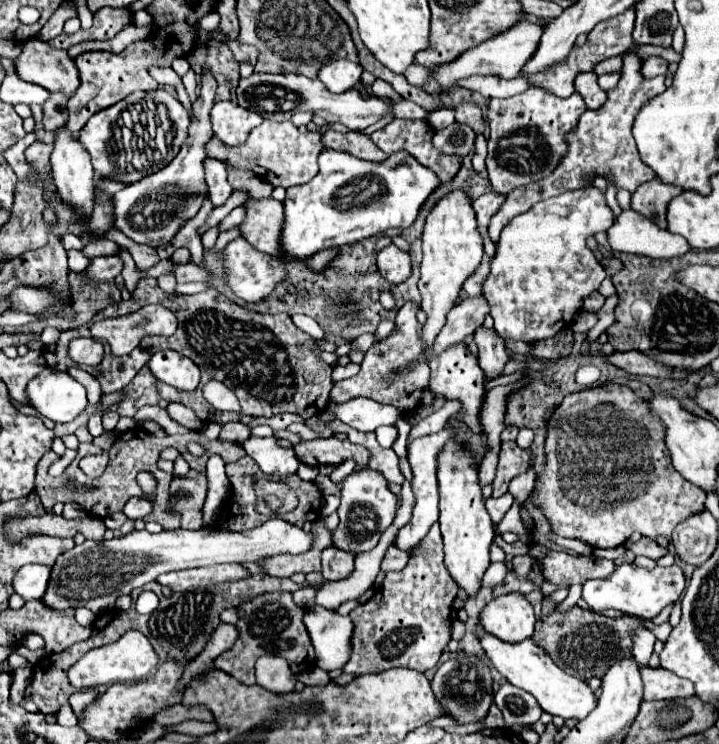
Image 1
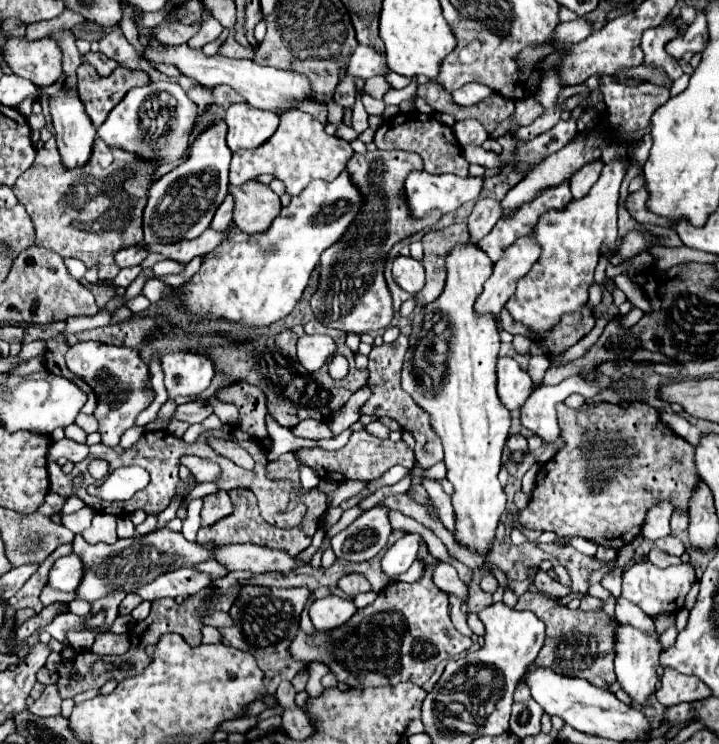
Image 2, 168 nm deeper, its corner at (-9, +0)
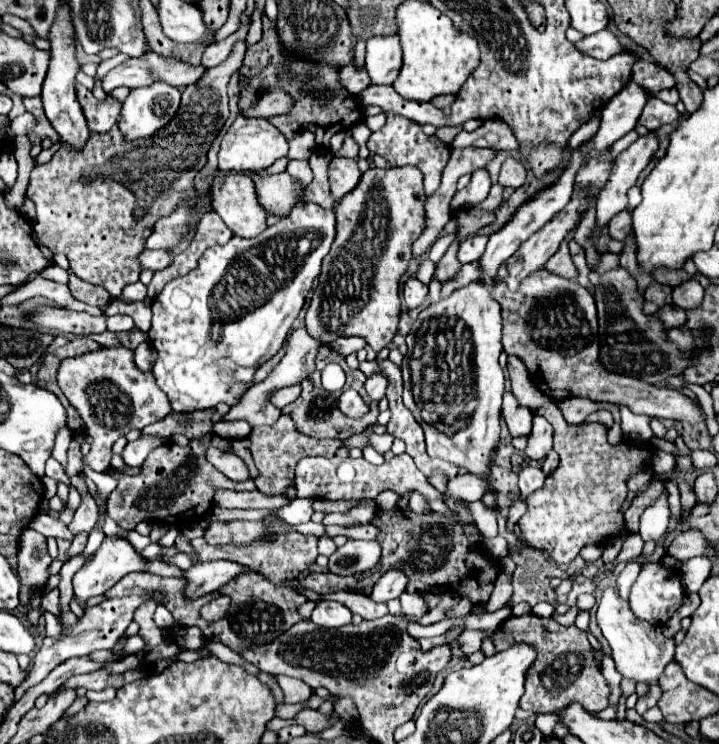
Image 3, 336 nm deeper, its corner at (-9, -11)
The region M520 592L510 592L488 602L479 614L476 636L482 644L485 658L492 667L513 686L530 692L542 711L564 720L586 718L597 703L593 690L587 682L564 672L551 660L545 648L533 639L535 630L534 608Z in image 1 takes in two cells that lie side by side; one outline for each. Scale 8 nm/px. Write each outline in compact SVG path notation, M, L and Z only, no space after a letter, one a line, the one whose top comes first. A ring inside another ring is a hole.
M510 592L488 602L479 614L486 632L505 640L519 642L533 637L535 630L534 608L520 592Z
M480 621L476 624L476 636L482 644L488 663L511 685L530 692L538 700L542 711L552 716L561 716L564 720L576 718L580 721L594 710L597 698L586 684L587 682L562 671L551 660L545 648L537 644L533 637L515 643L505 642L490 632L486 632Z

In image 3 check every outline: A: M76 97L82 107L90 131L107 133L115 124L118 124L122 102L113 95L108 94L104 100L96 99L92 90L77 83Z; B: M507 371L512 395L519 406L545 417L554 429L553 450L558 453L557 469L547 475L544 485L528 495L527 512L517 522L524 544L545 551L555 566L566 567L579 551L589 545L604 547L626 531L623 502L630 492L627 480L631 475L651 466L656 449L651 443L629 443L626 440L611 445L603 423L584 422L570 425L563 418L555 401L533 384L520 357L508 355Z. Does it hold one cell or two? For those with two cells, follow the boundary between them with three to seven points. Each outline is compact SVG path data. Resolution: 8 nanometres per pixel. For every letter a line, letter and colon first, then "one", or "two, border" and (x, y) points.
A: one
B: one

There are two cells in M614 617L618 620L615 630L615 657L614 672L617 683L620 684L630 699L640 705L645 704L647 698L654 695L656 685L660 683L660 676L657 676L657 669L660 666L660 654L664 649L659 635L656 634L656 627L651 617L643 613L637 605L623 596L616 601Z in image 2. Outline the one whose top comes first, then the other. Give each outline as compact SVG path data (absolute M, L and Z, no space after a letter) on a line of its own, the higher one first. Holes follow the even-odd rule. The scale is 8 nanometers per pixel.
M619 596L616 601L614 617L618 623L634 625L634 627L643 629L645 633L656 634L656 627L651 617L643 613L637 605L623 596Z
M618 623L615 630L614 672L617 683L620 684L630 699L640 705L654 695L656 685L660 683L657 669L660 666L660 654L664 649L659 635L645 633L643 629L626 623Z

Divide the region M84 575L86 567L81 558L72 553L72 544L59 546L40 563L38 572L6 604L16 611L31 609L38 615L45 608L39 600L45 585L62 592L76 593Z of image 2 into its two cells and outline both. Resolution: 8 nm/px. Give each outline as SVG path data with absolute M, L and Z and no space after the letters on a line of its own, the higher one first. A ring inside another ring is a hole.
M72 544L57 547L45 561L40 563L38 572L35 572L31 579L27 580L26 584L19 589L17 594L7 600L6 604L12 606L16 611L31 609L38 615L45 608L41 600L39 600L39 594L47 584L49 571L58 558L62 558L62 556L69 553L72 553Z
M69 553L55 561L55 565L49 571L47 586L62 592L78 591L83 576L86 575L86 567L77 554Z

